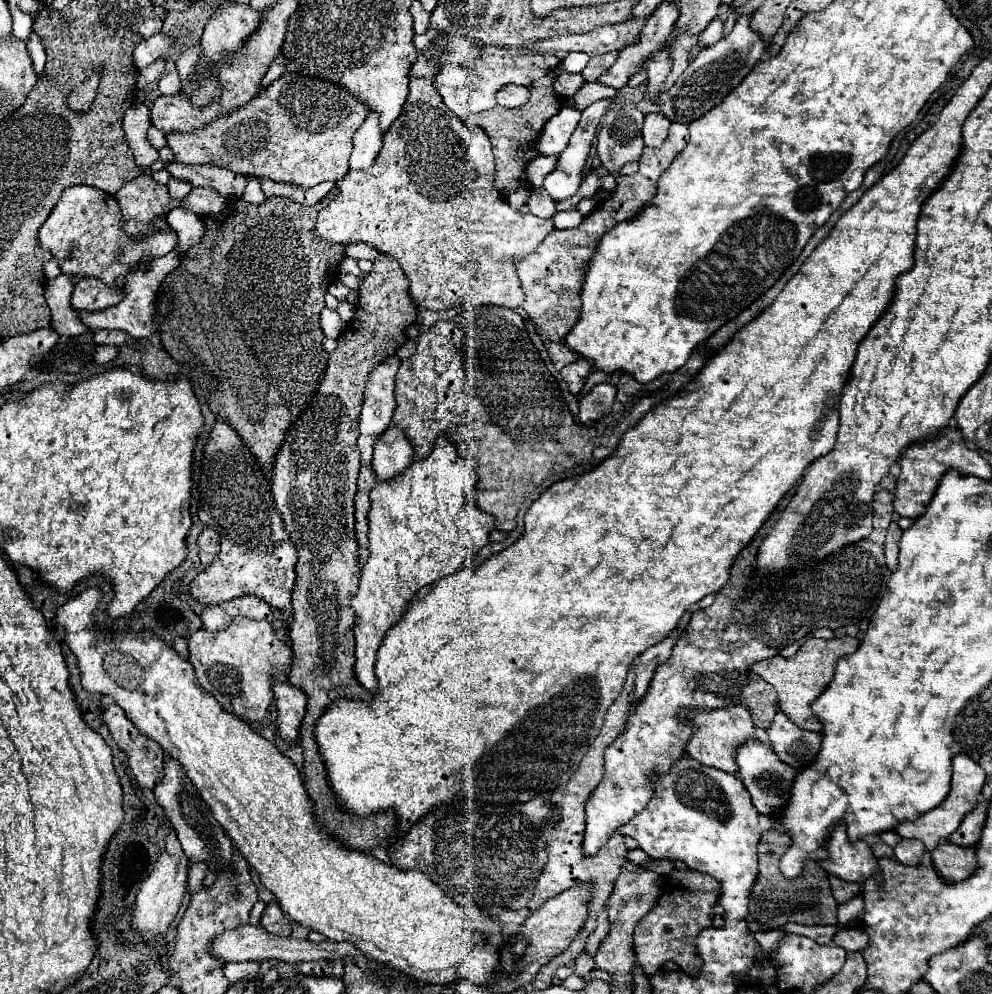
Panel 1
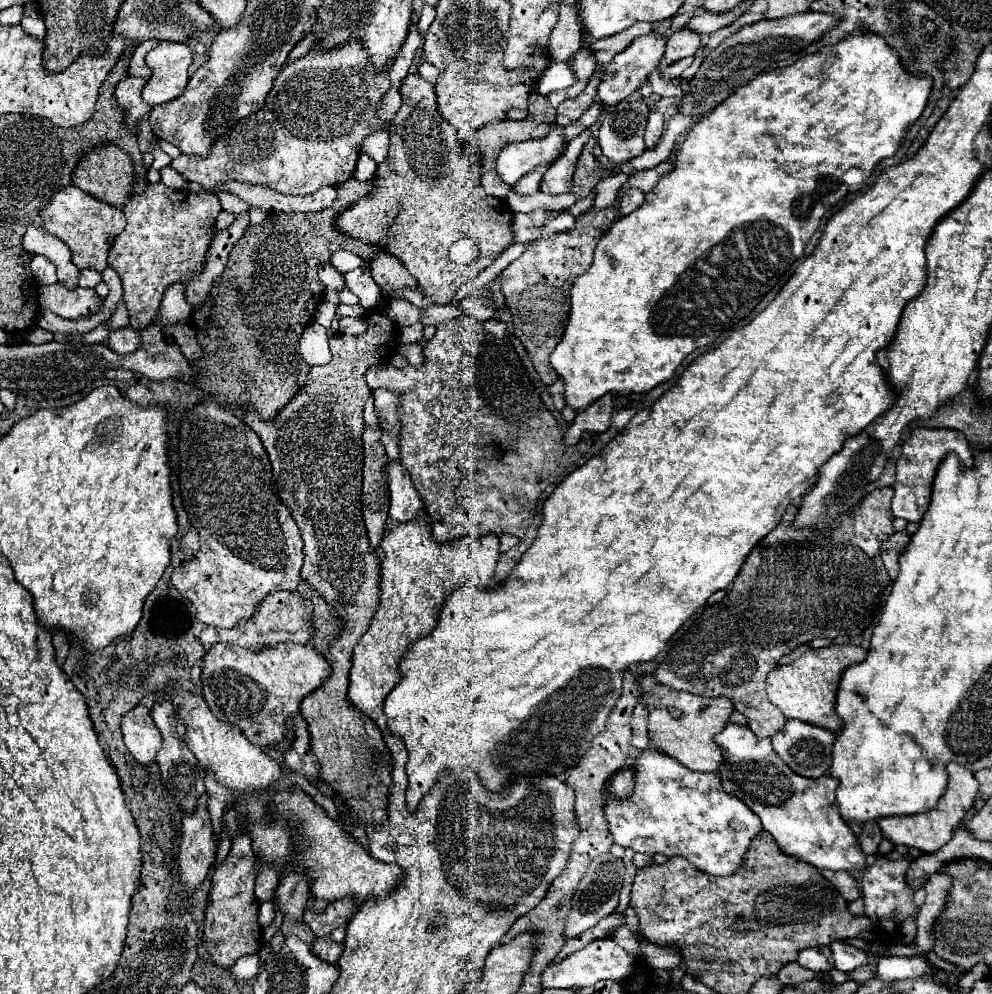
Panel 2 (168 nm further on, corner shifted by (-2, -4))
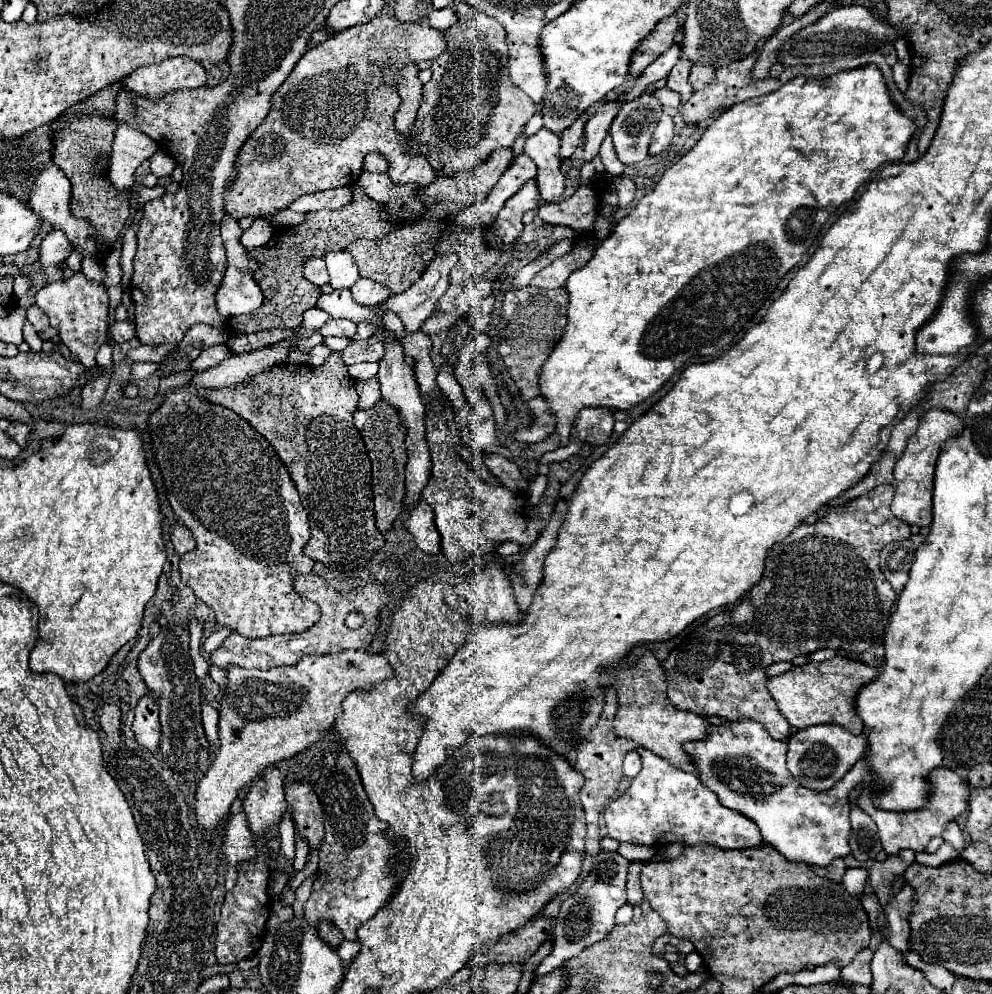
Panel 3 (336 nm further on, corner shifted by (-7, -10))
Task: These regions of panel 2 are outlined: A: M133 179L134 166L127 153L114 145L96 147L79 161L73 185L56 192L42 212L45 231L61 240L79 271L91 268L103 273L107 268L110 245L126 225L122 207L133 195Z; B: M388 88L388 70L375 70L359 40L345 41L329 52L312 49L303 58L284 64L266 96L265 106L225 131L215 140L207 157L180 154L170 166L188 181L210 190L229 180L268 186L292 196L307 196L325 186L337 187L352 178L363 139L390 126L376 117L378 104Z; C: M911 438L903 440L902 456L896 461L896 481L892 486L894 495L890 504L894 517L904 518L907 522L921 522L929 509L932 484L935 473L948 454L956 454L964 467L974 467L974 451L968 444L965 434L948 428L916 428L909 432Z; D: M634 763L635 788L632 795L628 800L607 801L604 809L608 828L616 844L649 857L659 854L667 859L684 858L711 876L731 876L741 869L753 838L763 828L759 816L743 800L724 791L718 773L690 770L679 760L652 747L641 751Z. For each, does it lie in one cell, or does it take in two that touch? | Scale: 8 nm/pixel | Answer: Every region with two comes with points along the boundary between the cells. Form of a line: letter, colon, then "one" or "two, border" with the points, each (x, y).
A: two, border (73, 185), (76, 185), (97, 199), (121, 208)
B: one
C: one
D: one

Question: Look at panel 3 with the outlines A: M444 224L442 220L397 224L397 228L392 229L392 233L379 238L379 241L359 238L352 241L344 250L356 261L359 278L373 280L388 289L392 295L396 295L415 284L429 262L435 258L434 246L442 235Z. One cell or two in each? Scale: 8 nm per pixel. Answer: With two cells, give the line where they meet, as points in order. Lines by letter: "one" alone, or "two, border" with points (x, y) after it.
A: one

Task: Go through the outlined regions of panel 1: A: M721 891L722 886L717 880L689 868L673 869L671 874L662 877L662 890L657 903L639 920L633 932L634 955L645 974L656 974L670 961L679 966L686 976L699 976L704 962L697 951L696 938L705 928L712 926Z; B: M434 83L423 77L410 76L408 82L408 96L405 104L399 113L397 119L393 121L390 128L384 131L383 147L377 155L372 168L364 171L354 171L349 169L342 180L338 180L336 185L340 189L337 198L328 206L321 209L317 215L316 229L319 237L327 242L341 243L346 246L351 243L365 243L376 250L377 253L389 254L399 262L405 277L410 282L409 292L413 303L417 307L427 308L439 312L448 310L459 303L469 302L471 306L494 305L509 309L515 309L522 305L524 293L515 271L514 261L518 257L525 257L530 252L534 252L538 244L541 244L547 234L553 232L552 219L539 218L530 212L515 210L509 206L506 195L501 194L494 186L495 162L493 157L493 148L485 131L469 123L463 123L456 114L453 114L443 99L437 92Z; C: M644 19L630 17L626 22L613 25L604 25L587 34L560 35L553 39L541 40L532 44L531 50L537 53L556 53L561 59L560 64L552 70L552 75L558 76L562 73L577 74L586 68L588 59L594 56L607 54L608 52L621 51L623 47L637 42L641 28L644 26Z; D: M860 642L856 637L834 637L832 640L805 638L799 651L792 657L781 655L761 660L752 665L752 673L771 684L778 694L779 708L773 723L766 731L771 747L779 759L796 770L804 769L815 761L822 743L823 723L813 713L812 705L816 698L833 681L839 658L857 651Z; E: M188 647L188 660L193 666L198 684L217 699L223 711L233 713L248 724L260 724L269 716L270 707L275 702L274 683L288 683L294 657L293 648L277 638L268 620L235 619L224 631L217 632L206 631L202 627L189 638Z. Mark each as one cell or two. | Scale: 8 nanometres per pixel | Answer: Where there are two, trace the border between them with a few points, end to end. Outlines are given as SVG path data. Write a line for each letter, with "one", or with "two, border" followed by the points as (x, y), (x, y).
A: one
B: one
C: two, border (590, 56), (583, 51), (571, 51), (561, 59)
D: two, border (780, 711), (802, 729), (819, 731), (821, 733)
E: one

